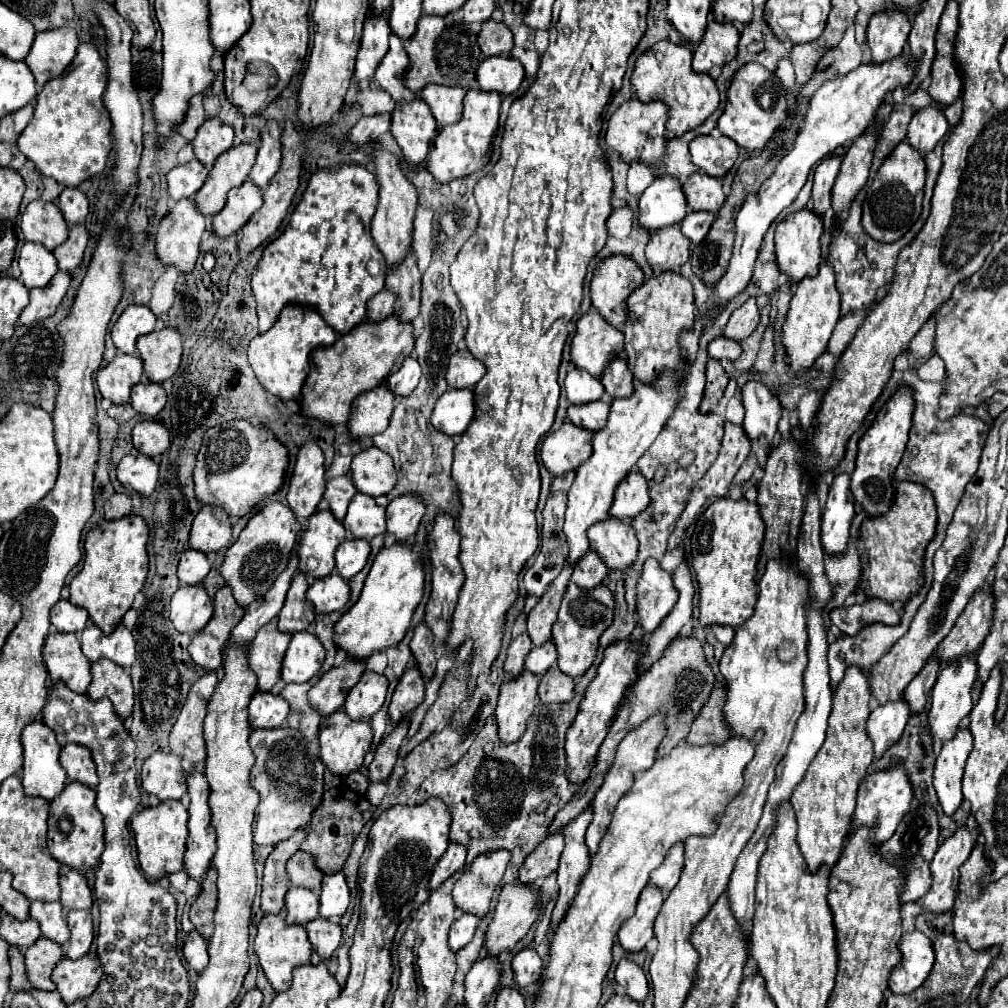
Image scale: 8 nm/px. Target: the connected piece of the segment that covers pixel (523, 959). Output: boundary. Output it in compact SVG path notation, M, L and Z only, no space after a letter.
M525 947L513 957L513 973L519 987L531 987L539 981L539 975L543 973L543 963L533 947Z

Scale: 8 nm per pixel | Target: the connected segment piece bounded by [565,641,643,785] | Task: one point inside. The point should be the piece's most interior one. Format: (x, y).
(598, 708)

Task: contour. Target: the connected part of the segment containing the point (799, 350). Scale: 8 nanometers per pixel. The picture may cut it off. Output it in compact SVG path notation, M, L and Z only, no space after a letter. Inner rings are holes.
M821 263L819 273L815 277L805 277L799 281L797 291L791 299L791 307L785 317L783 329L781 329L783 331L781 341L787 353L787 363L791 371L809 369L815 363L815 359L825 353L827 341L839 317L841 313L839 313L839 291L835 287L835 273L831 271L831 265Z

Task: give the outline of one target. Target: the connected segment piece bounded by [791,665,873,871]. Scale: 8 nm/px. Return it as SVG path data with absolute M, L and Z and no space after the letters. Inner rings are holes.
M847 667L843 679L839 681L835 693L833 693L833 709L829 715L829 727L827 727L827 737L825 743L821 745L821 749L817 751L817 755L813 757L807 773L803 775L803 779L799 781L799 785L795 787L793 795L791 795L791 803L795 807L795 815L797 815L797 845L809 865L811 871L817 871L817 867L821 865L835 865L841 849L847 841L847 833L849 833L849 825L851 825L851 815L855 811L855 795L857 795L857 787L859 781L867 775L867 767L873 763L873 751L871 751L871 739L865 733L865 723L867 717L871 713L871 691L869 691L869 681L863 675L863 671L859 667Z

